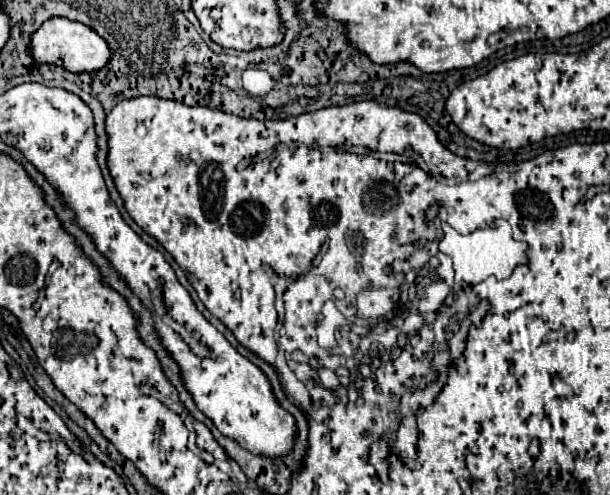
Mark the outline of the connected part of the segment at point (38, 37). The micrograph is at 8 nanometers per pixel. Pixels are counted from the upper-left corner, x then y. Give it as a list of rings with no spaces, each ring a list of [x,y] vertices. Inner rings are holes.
[[[51,17],[43,21],[41,27],[31,33],[29,45],[31,45],[31,55],[37,63],[61,65],[71,73],[99,71],[109,61],[109,47],[105,39],[101,39],[91,27],[65,17]]]

